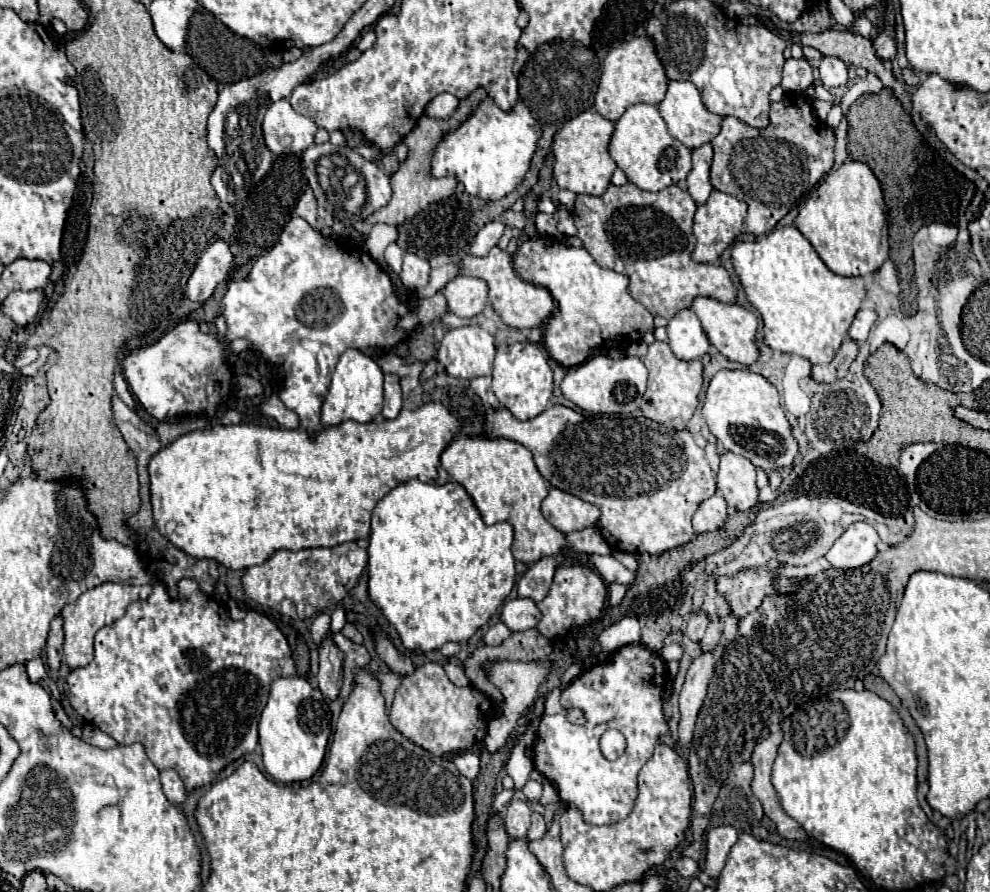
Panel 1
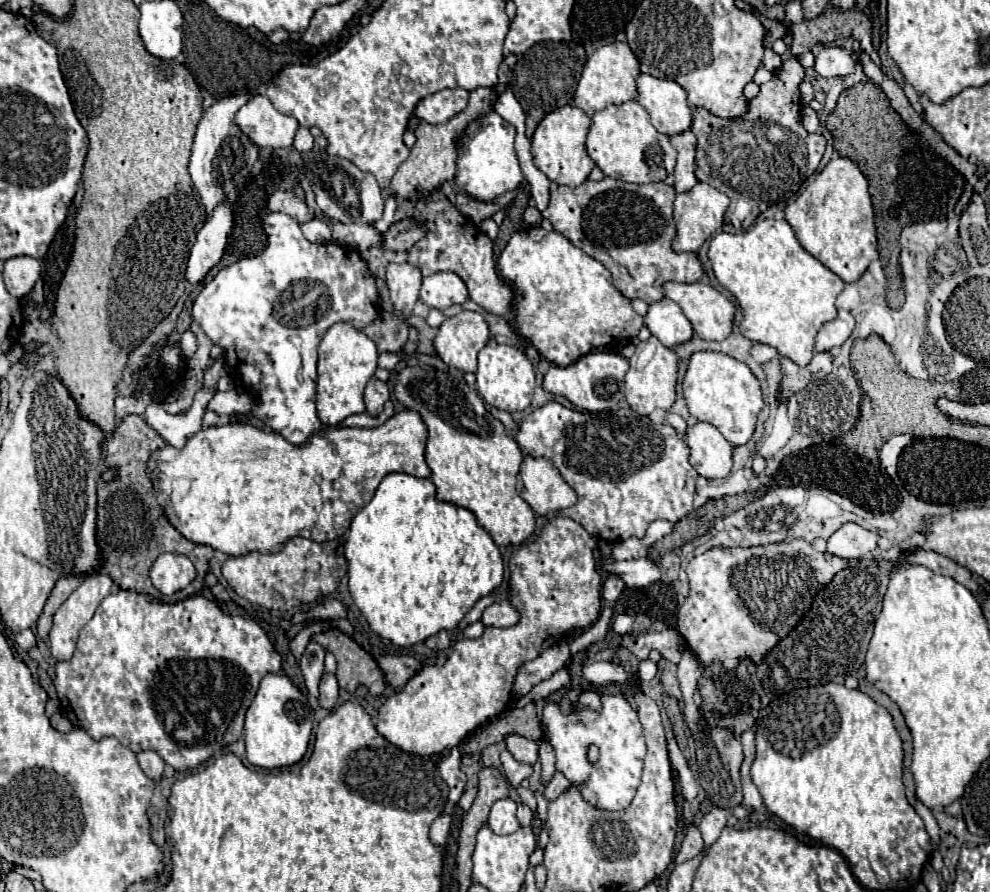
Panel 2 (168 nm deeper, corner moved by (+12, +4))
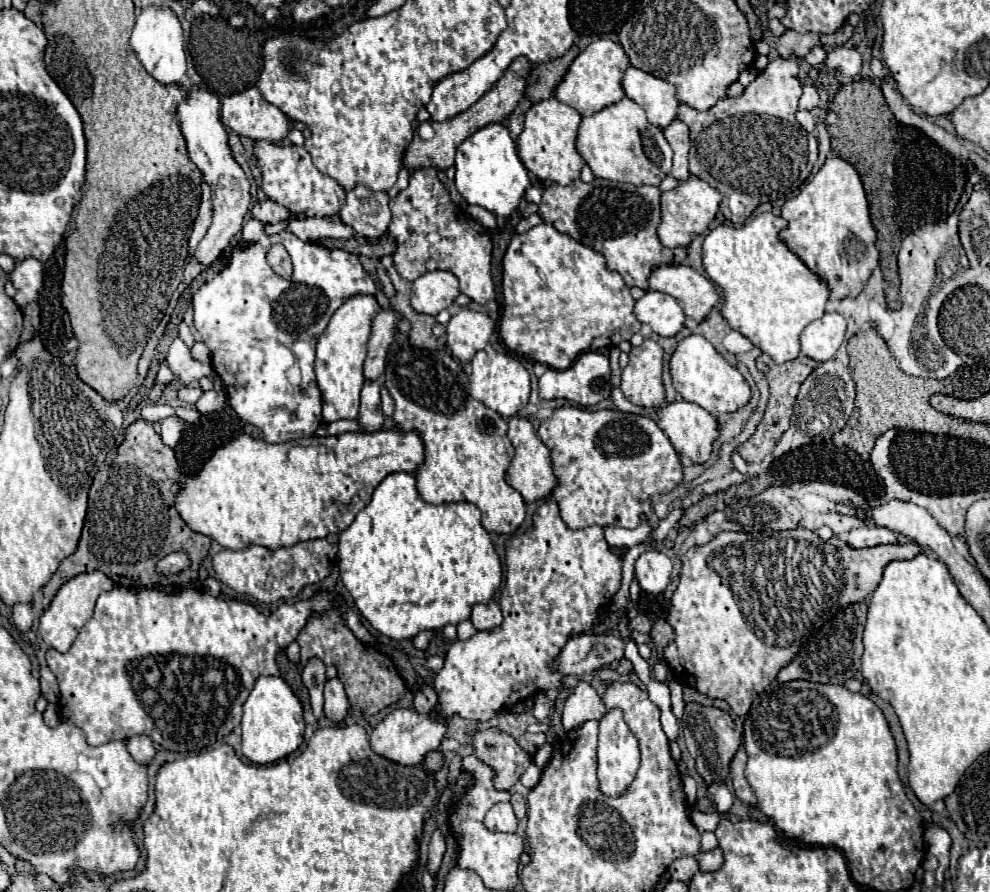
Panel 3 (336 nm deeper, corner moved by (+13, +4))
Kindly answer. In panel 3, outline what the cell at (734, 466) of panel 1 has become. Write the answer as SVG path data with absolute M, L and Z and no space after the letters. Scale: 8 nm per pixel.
M675 401L675 403L669 403L665 405L659 413L657 413L657 423L659 427L665 431L665 435L671 439L673 447L689 457L693 463L705 463L711 459L711 453L713 453L713 443L717 441L719 437L719 427L717 427L717 421L713 415L709 415L703 407L695 405L695 403L689 403L689 401Z

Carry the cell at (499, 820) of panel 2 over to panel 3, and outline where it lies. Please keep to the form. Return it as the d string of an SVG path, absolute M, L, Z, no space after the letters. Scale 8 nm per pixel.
M497 803L485 815L485 827L489 831L499 833L515 833L517 831L517 817L513 813L511 803Z

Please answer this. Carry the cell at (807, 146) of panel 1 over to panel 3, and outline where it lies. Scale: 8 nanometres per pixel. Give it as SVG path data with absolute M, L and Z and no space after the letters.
M773 57L769 67L763 69L757 79L745 89L741 97L721 99L707 111L697 111L689 105L679 105L677 119L681 119L691 129L691 153L689 169L695 177L707 181L711 187L721 191L723 203L721 211L733 225L743 225L757 205L775 201L779 197L789 197L799 191L799 185L807 181L811 169L817 161L817 139L807 133L795 119L797 101L801 97L799 65L795 59Z

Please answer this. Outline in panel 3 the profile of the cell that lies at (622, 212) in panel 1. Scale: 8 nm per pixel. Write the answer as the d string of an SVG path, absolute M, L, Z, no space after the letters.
M577 179L567 187L549 183L539 203L539 217L543 223L553 225L557 231L601 253L607 267L619 273L627 287L649 291L649 275L657 267L681 265L687 261L687 251L683 247L667 249L657 237L657 227L661 223L659 197L659 187L635 187L607 179L595 179L593 183Z

